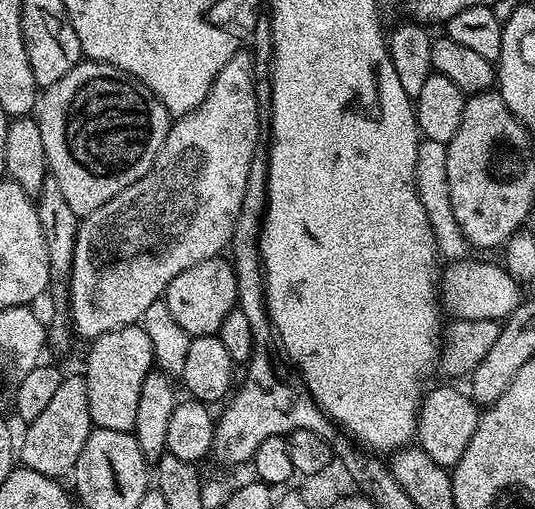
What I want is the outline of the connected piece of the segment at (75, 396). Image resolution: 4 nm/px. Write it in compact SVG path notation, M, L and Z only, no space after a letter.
M78 374L70 377L67 375L61 379L57 394L50 400L45 411L25 427L22 446L18 448L19 461L32 471L57 480L66 474L71 475L93 428L85 380Z

